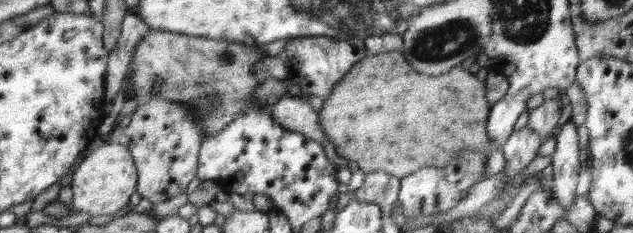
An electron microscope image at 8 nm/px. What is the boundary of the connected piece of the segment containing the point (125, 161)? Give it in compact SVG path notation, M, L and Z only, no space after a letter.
M104 142L86 156L76 168L70 188L74 192L72 207L74 210L88 213L90 216L113 216L137 191L137 168L127 146L118 142Z

